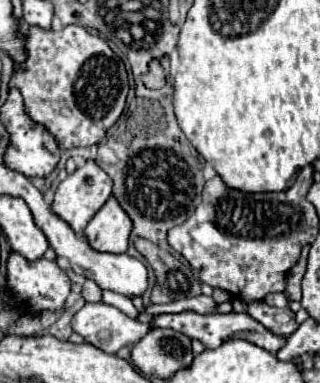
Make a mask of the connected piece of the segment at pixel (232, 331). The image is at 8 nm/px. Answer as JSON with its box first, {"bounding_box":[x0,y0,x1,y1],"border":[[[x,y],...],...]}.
{"bounding_box":[151,311,285,355],"border":[[[193,311],[163,313],[163,315],[155,315],[151,319],[151,327],[171,327],[175,331],[185,333],[191,339],[201,341],[207,349],[215,349],[229,339],[243,339],[243,341],[249,341],[249,343],[253,343],[253,345],[275,355],[285,343],[283,337],[271,335],[271,331],[267,331],[265,327],[259,327],[259,323],[255,323],[255,319],[251,319],[247,313],[211,313],[211,315],[199,315],[199,313],[193,313]]]}

